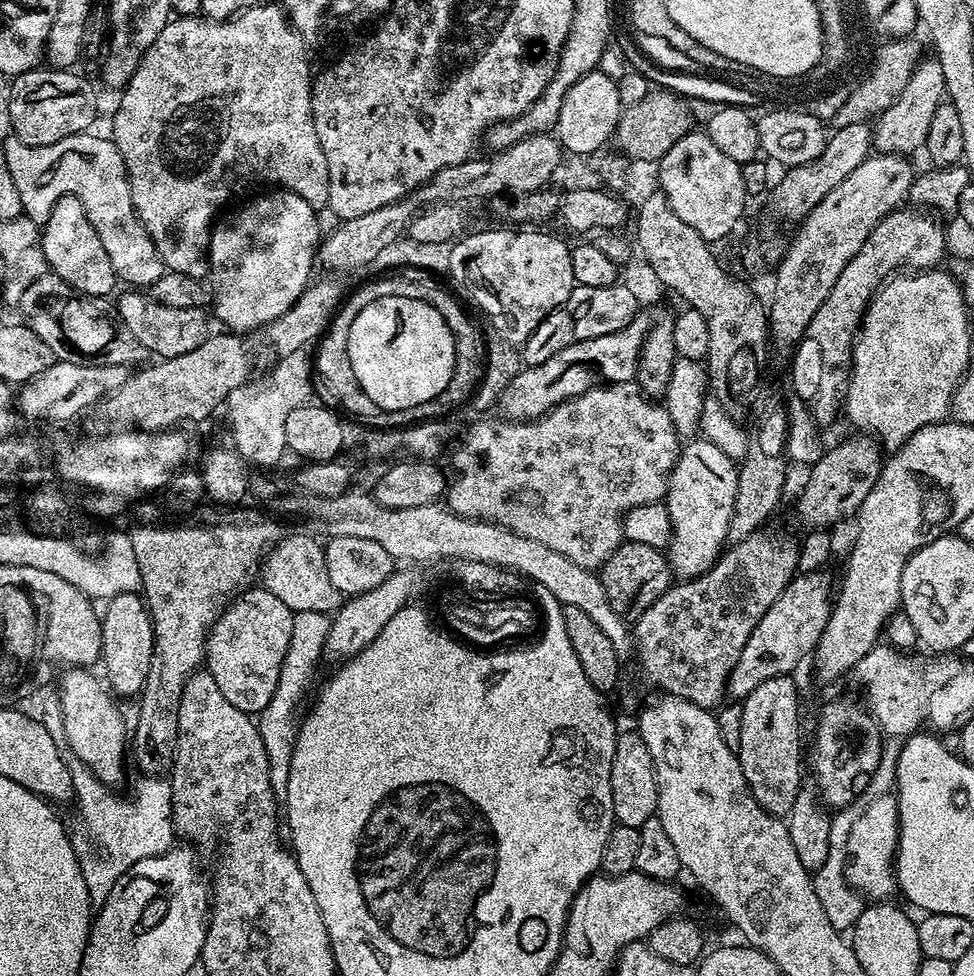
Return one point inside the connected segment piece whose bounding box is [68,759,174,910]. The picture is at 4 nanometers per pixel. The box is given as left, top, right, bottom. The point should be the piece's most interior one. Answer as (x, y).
(122, 829)

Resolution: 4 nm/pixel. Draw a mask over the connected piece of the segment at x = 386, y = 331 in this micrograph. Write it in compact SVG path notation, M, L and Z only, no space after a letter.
M384 297L366 306L348 335L350 350L350 366L354 366L354 375L362 390L370 394L377 409L386 412L401 412L410 406L418 406L418 402L430 402L430 398L438 398L442 390L446 390L446 382L450 382L454 370L454 338L450 326L441 314L425 301L414 298Z

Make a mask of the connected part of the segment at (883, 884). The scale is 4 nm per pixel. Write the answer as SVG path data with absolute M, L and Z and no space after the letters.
M892 794L872 796L869 801L869 804L864 808L864 813L861 811L859 815L857 815L854 826L850 826L850 838L846 842L846 850L848 851L848 854L844 862L844 873L846 874L846 878L850 882L850 886L853 888L853 890L860 893L861 896L867 898L872 902L888 902L893 899L892 895L897 895L898 892L898 885L896 883L896 850L900 846L900 811L898 810L898 806L896 805L895 795Z

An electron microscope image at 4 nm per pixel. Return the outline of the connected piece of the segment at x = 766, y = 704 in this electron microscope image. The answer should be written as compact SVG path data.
M791 675L779 676L778 678L766 678L766 682L762 682L762 686L758 686L755 690L750 690L748 696L743 697L740 709L742 710L742 742L738 749L740 765L742 766L742 774L748 783L748 789L754 794L754 798L760 803L772 816L781 818L787 817L788 812L794 806L794 798L798 798L802 787L800 781L800 696L796 693L796 684L792 681Z

